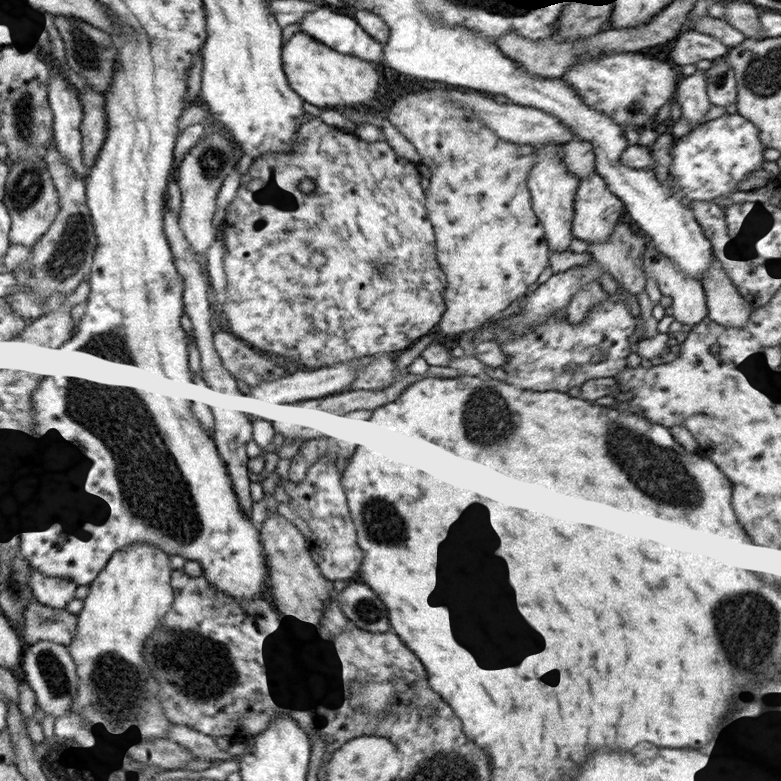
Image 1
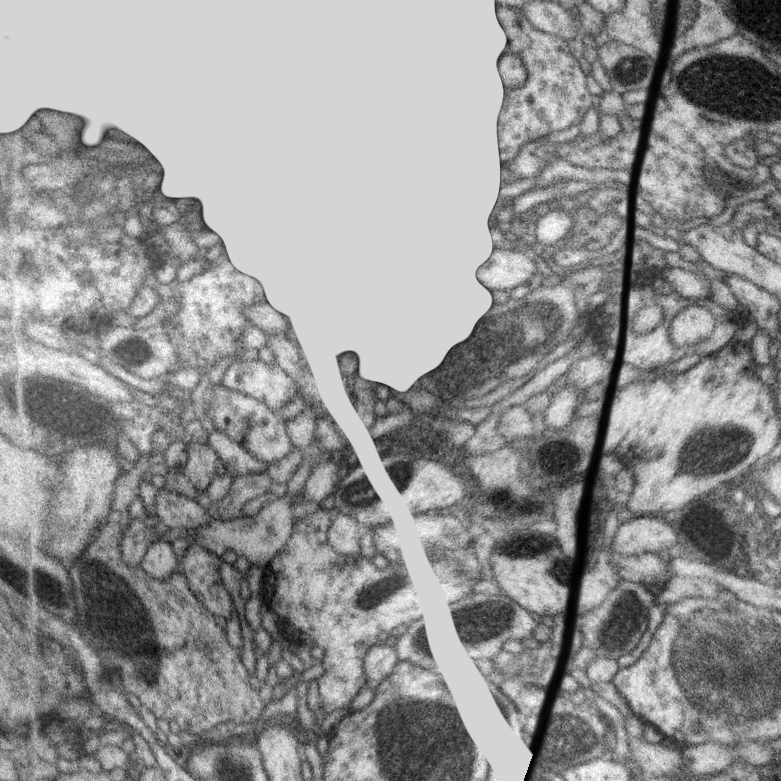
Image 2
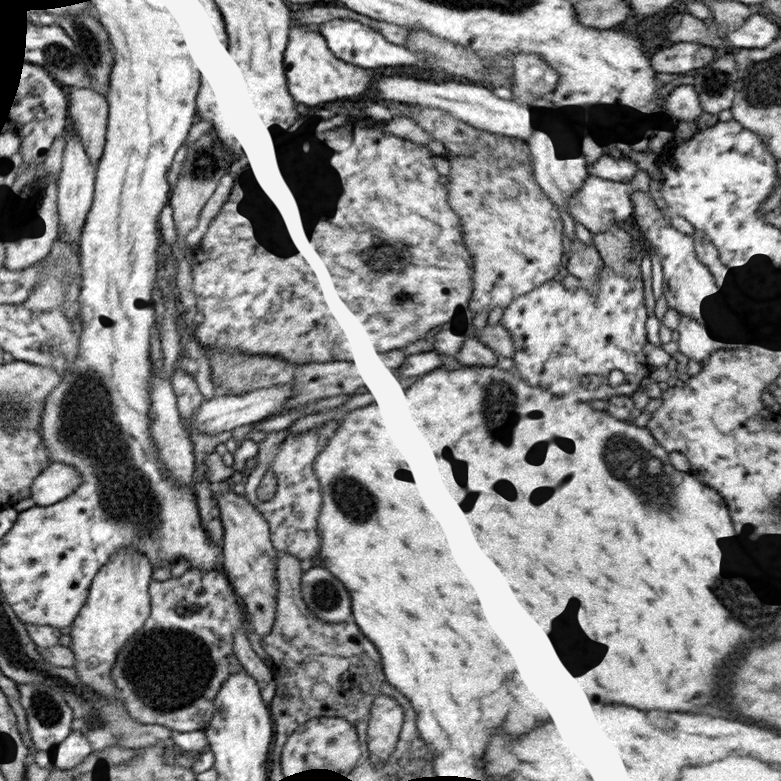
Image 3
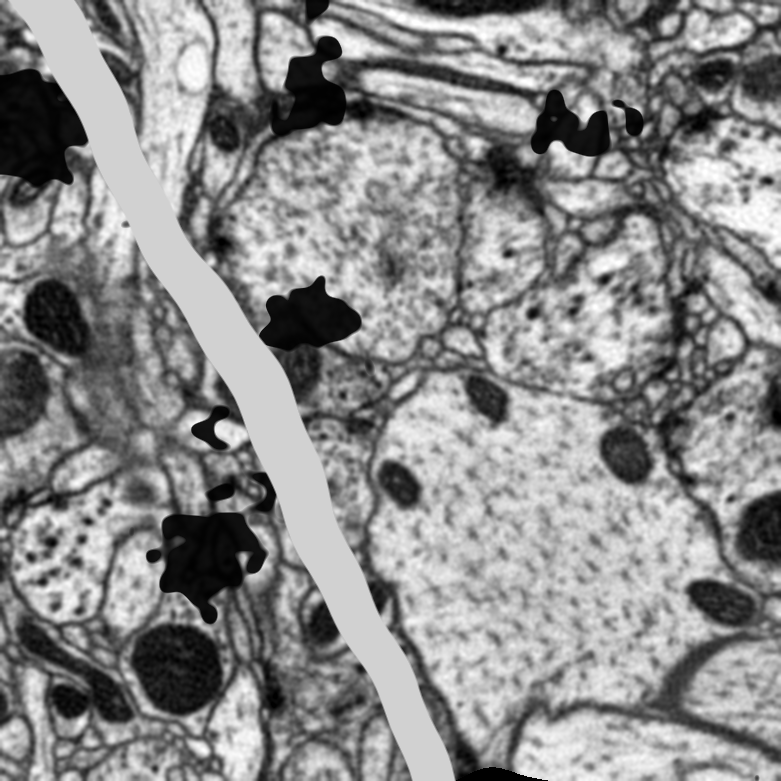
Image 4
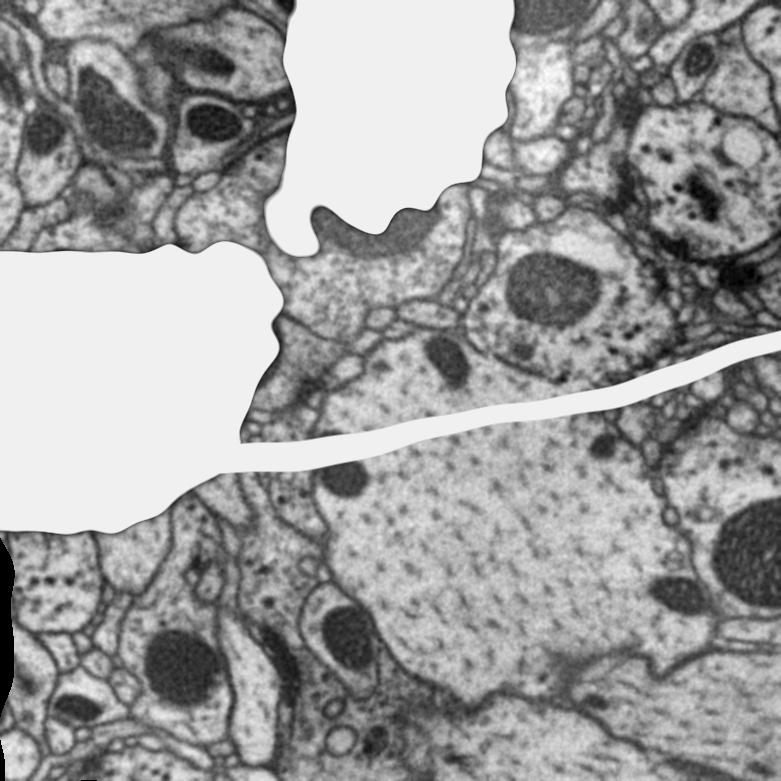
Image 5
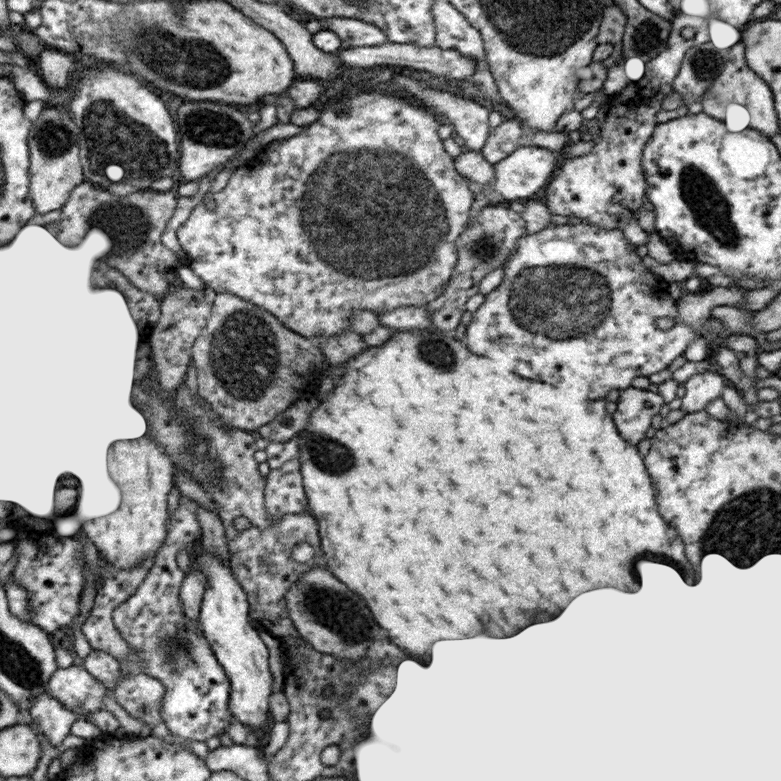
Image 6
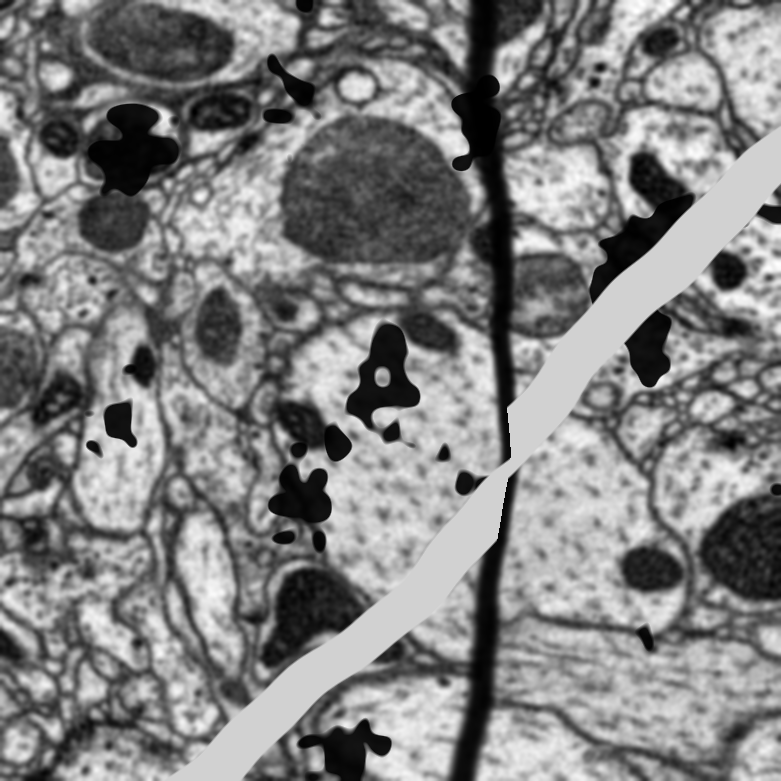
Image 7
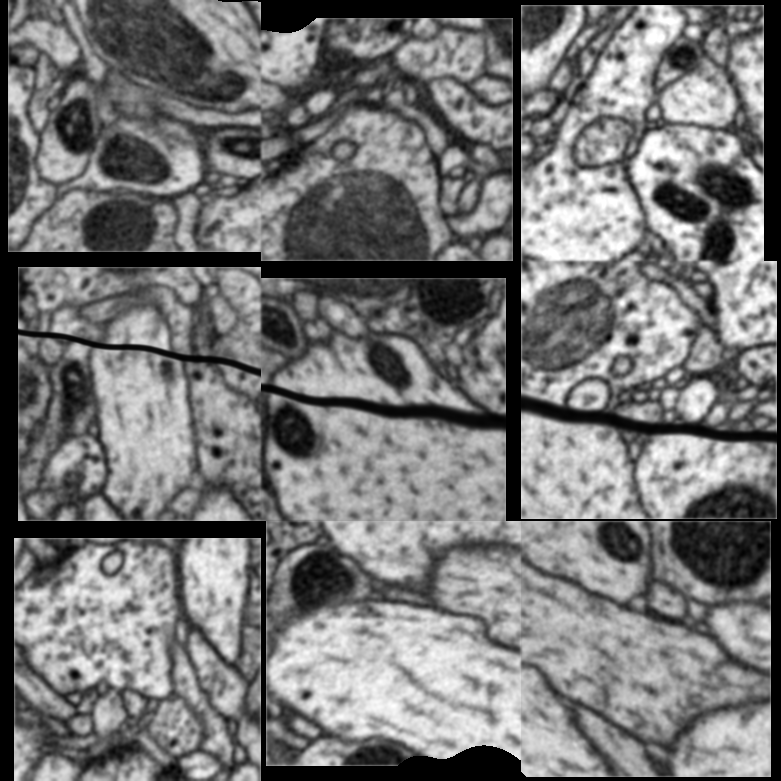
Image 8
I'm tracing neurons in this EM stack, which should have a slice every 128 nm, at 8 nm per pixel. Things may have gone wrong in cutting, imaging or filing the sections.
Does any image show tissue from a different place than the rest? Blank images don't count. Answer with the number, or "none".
2

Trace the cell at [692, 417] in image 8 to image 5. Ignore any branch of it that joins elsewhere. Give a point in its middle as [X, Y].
[708, 385]

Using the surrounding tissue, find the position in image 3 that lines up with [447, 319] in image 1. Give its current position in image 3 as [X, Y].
[474, 304]

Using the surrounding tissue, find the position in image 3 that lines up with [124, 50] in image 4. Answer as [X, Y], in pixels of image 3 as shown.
[91, 52]

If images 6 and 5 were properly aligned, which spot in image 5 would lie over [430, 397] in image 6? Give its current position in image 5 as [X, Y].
[428, 387]

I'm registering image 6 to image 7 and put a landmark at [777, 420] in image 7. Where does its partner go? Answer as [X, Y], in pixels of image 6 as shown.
[766, 413]

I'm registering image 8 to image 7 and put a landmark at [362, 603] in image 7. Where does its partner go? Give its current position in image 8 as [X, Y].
[362, 574]

